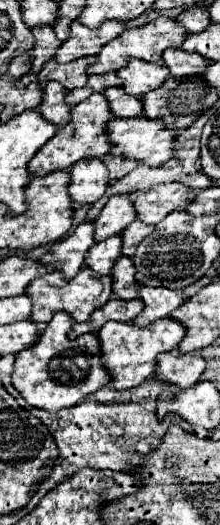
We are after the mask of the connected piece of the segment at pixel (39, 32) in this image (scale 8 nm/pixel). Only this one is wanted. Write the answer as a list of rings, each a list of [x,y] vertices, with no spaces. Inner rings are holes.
[[[45,25],[45,27],[33,27],[33,37],[35,37],[35,49],[33,49],[33,73],[39,73],[43,69],[43,65],[55,57],[57,49],[61,47],[61,41],[55,37],[53,27]]]

